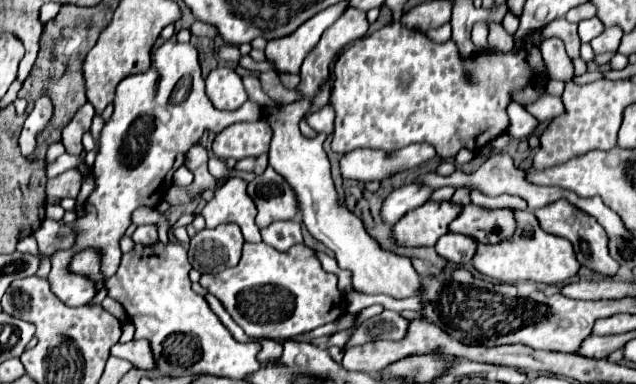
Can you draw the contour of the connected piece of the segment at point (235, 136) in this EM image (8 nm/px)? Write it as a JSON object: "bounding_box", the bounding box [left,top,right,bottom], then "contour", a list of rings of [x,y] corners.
{"bounding_box":[213,123,269,159],"contour":[[[235,123],[216,135],[213,152],[220,159],[257,157],[269,151],[269,123]]]}

